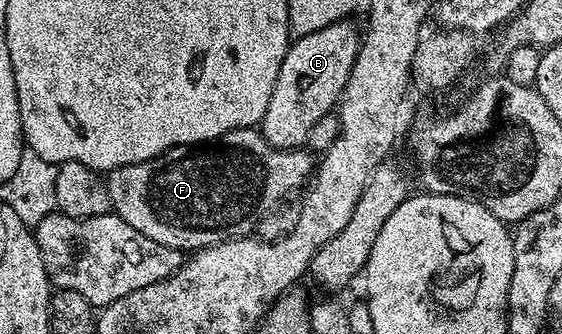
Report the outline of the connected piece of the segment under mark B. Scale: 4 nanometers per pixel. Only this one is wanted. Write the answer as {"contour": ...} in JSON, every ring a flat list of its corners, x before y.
{"contour":[[352,21,336,22,319,32,294,37,289,50,279,64,279,76,275,76,275,88,271,88,271,100,267,112,263,112,259,123,261,135,280,150,295,150,309,141,312,129,323,116,334,113,341,101,351,68,361,46,359,30]]}

